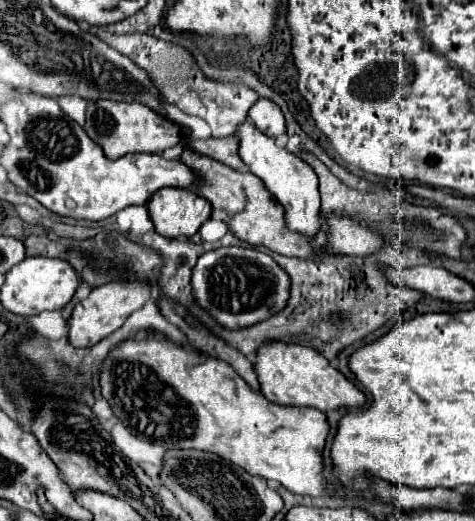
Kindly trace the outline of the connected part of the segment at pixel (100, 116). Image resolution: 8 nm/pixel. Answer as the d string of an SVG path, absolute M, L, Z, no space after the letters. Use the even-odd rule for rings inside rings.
M94 101L86 109L84 131L98 143L108 159L118 159L128 153L162 153L182 141L180 125L164 119L156 111L150 111L142 103L118 103L118 101Z

